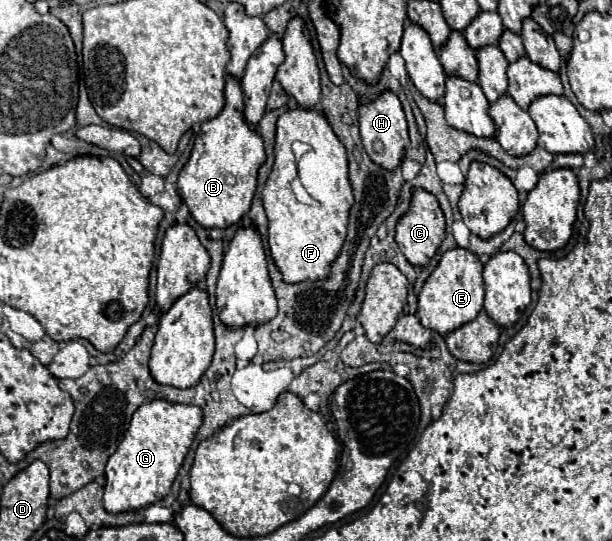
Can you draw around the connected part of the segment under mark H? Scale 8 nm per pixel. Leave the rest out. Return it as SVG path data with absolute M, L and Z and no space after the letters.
M383 92L375 102L363 104L359 108L359 128L361 128L361 140L365 152L375 164L387 170L395 170L397 166L401 166L405 158L405 148L409 144L409 134L407 134L407 122L401 102L393 92Z

